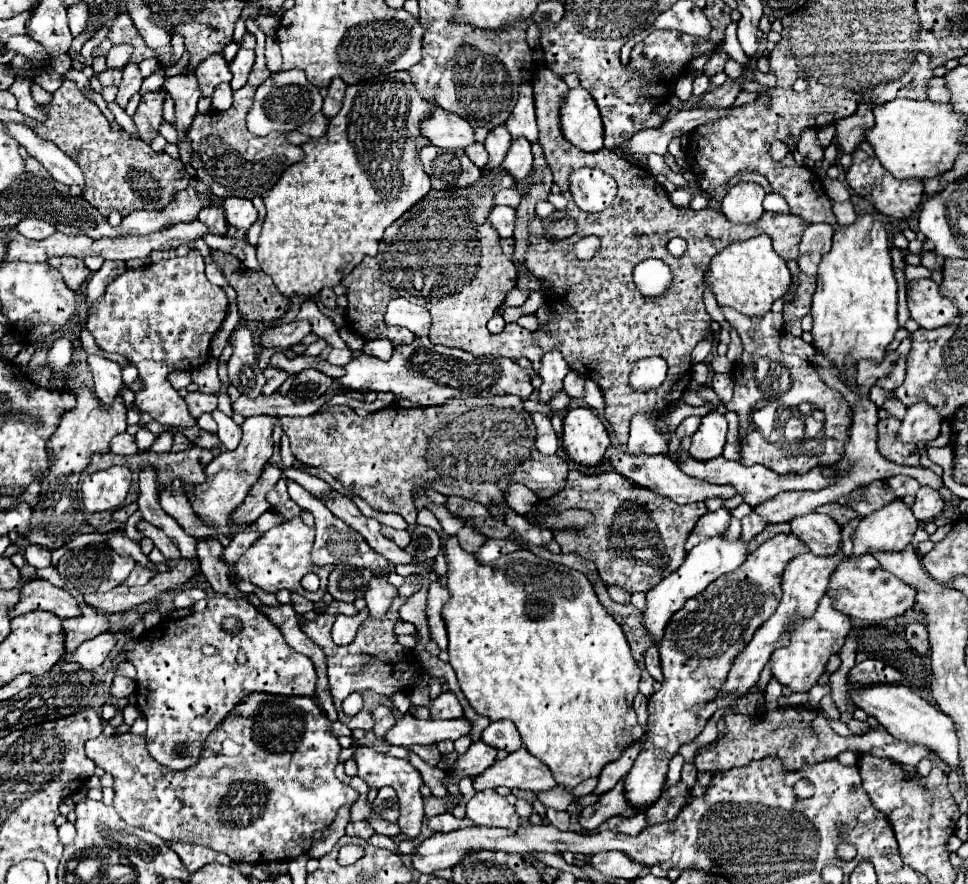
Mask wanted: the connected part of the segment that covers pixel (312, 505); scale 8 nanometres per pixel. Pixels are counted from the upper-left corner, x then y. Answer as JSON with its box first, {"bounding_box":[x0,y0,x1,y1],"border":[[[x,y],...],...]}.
{"bounding_box":[288,481,390,579],"border":[[[288,481],[288,493],[290,493],[290,499],[292,499],[294,503],[298,503],[298,505],[304,507],[304,509],[308,509],[308,511],[314,515],[314,519],[316,519],[316,543],[314,543],[314,549],[312,549],[312,561],[314,561],[316,565],[328,565],[328,563],[334,563],[334,565],[344,563],[344,565],[346,565],[348,561],[356,561],[360,567],[364,567],[364,569],[368,569],[370,573],[374,573],[374,577],[378,577],[378,579],[388,577],[390,563],[388,563],[380,553],[376,553],[376,551],[366,543],[366,539],[364,539],[358,531],[354,531],[354,529],[352,529],[350,525],[346,525],[342,519],[334,517],[322,501],[318,501],[316,497],[312,497],[312,495],[310,495],[306,489],[302,489],[298,483],[290,483],[290,481]]]}

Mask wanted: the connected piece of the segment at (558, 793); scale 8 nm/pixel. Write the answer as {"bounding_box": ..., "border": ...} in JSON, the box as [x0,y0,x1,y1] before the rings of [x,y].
{"bounding_box":[538,785,570,811],"border":[[[558,785],[558,787],[554,787],[552,791],[540,793],[538,799],[540,799],[546,807],[552,807],[552,809],[556,809],[556,811],[564,811],[564,809],[568,807],[568,803],[570,803],[570,793],[564,791],[564,789]]]}

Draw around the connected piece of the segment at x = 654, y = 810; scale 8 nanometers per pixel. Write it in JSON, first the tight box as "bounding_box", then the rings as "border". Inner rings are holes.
{"bounding_box":[648,783,690,825],"border":[[[680,783],[676,787],[668,787],[668,791],[664,791],[660,795],[660,799],[648,807],[648,817],[652,819],[650,825],[656,825],[656,823],[662,823],[666,819],[674,819],[676,813],[680,811],[680,807],[684,807],[684,803],[690,801],[690,789]]]}

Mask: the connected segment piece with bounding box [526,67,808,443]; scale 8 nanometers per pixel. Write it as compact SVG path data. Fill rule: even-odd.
M540 67L538 77L534 81L534 99L536 99L536 117L538 117L538 129L540 129L540 147L544 149L544 157L546 163L554 175L554 183L560 185L562 195L568 201L568 209L562 213L554 213L550 219L574 219L576 221L576 233L570 239L546 239L540 237L540 221L532 223L528 227L530 233L536 233L536 237L530 237L530 249L528 249L528 263L526 267L530 269L532 275L536 275L538 279L544 279L546 283L554 285L556 293L554 295L546 295L546 303L552 303L552 307L556 307L556 311L560 311L560 323L556 323L556 331L560 335L560 351L564 351L564 359L568 359L570 369L578 371L580 375L594 379L606 399L606 419L612 423L612 429L618 437L620 443L628 441L628 425L630 425L630 417L636 411L650 411L654 415L660 415L664 409L668 409L672 403L676 403L680 399L680 395L686 391L688 383L690 383L690 371L692 371L692 361L690 361L690 353L694 349L696 343L714 337L712 329L710 329L710 315L704 309L704 301L702 301L702 283L704 283L704 275L708 271L708 265L712 261L712 257L716 253L720 253L724 247L728 247L734 239L750 239L752 235L768 235L774 243L774 251L784 259L796 259L798 257L798 243L800 243L800 235L804 233L804 227L808 223L804 223L800 217L796 215L780 215L780 213L764 213L760 221L756 221L754 225L736 225L730 223L724 213L714 211L714 209L702 209L702 211L694 211L690 207L680 209L674 207L672 201L668 199L668 193L664 191L664 187L660 183L656 183L656 179L642 167L618 157L616 153L608 151L608 149L600 149L596 153L584 153L578 147L572 147L562 135L560 135L560 99L564 97L564 93L568 91L566 83L562 81L562 77L554 75L548 67ZM578 167L596 167L602 169L604 173L612 175L618 183L618 195L614 199L614 203L610 205L610 209L602 211L602 213L584 213L582 209L576 207L570 187L568 187L568 177L570 173L574 173ZM584 235L596 235L602 241L600 251L594 255L594 259L590 261L580 261L576 259L568 247L572 247L574 241L582 239ZM672 237L684 237L688 241L688 249L682 257L672 257L666 249L666 243ZM648 257L658 257L662 261L666 261L674 273L674 285L672 289L668 289L664 295L660 297L642 297L640 291L636 289L636 285L632 283L632 269L636 263L640 263L642 259ZM650 355L660 355L662 359L666 359L668 363L668 375L666 381L652 391L646 393L636 393L630 389L628 385L628 375L632 369L632 363L642 359L642 357L650 357Z

